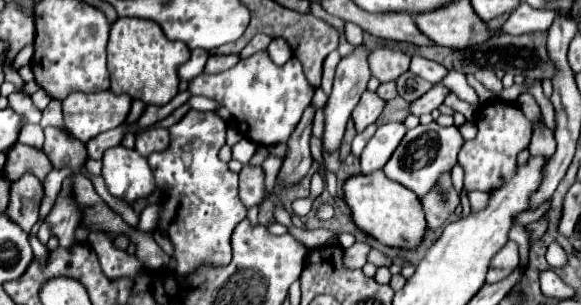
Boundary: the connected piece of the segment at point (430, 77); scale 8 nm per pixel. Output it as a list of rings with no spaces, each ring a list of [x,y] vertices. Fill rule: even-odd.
[[[414,55],[412,57],[412,63],[410,63],[410,71],[430,83],[438,83],[442,81],[446,75],[448,75],[448,69],[442,67],[440,63],[436,61],[430,61],[430,59],[424,59],[420,55]]]

